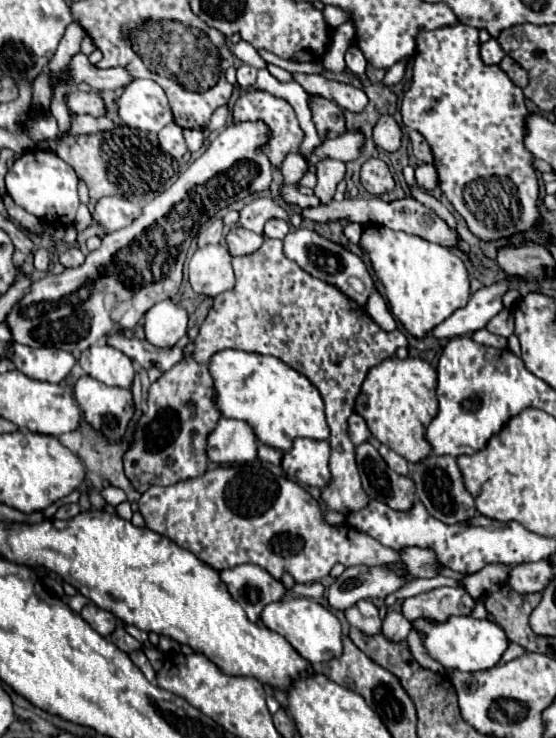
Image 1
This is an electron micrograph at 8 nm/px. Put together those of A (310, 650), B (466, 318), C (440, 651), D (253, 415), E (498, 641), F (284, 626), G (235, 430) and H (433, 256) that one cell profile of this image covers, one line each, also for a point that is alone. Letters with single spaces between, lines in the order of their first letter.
A F
B
C E
D
G
H

